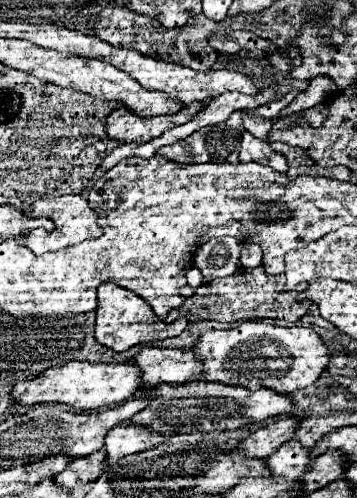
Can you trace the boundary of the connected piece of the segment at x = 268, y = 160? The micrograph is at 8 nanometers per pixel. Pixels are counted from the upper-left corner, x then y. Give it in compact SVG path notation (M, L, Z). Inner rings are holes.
M242 132L242 140L240 140L240 162L258 162L258 164L266 164L270 168L274 168L276 172L286 172L288 164L286 158L278 152L274 152L270 148L270 144L266 140L258 140L254 138L250 132Z

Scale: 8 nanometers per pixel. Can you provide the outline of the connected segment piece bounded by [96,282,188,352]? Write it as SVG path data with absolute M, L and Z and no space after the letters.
M100 284L98 288L98 308L96 308L96 340L102 346L108 346L116 352L124 352L132 346L142 346L142 344L150 344L156 340L166 340L172 336L180 336L186 330L188 320L184 316L180 316L178 320L174 320L172 324L162 322L154 310L150 308L150 304L140 298L138 294L118 286L118 284Z

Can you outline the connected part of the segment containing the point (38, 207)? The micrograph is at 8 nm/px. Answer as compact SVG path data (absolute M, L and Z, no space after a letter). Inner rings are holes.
M78 194L38 200L32 206L32 214L48 216L56 224L54 232L46 232L48 236L40 236L48 252L60 250L64 246L74 246L88 238L98 238L102 234L102 228L96 220L98 216L88 206L88 200Z

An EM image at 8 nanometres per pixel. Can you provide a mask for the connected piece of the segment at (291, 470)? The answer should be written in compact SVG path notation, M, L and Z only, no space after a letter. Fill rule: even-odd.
M290 440L282 444L266 462L270 466L272 476L302 478L312 462L312 456L310 450L304 448L298 440Z

